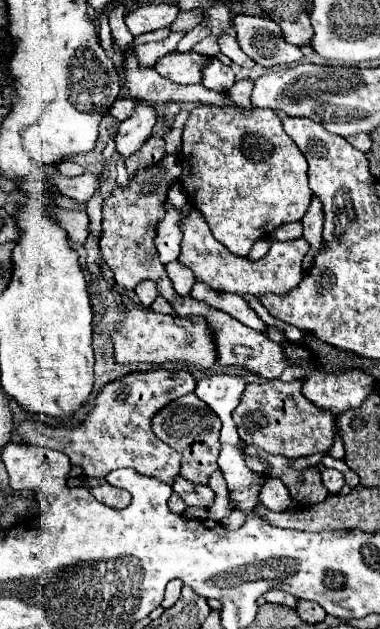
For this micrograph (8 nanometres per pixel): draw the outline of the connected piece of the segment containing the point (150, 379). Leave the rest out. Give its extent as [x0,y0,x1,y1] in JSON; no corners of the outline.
[66,372,196,486]

